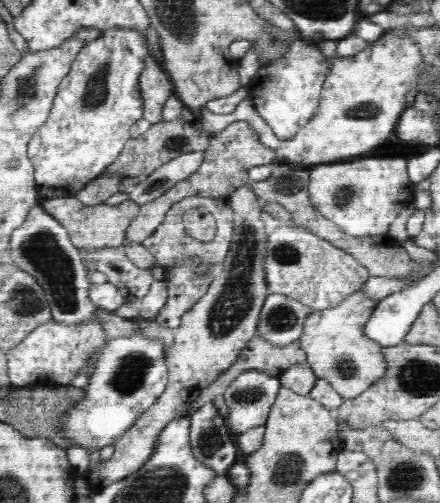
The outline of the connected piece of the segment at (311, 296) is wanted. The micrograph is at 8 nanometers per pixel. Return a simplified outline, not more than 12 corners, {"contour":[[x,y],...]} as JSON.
{"contour":[[303,227],[269,235],[269,292],[316,311],[371,277],[349,252]]}

